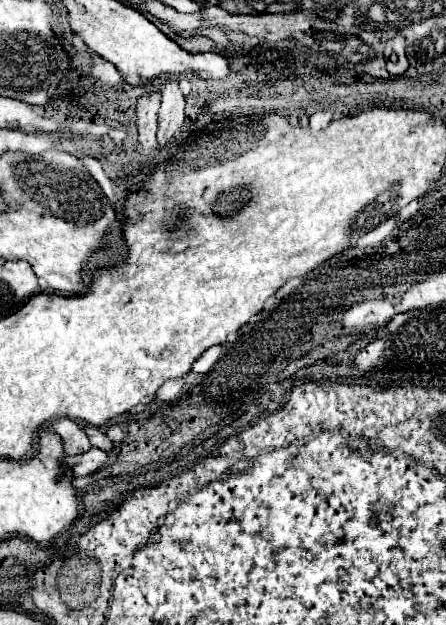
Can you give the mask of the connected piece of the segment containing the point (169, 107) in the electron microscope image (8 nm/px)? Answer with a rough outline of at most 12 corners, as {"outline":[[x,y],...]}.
{"outline":[[178,82],[162,88],[158,144],[166,146],[184,124],[184,96]]}

